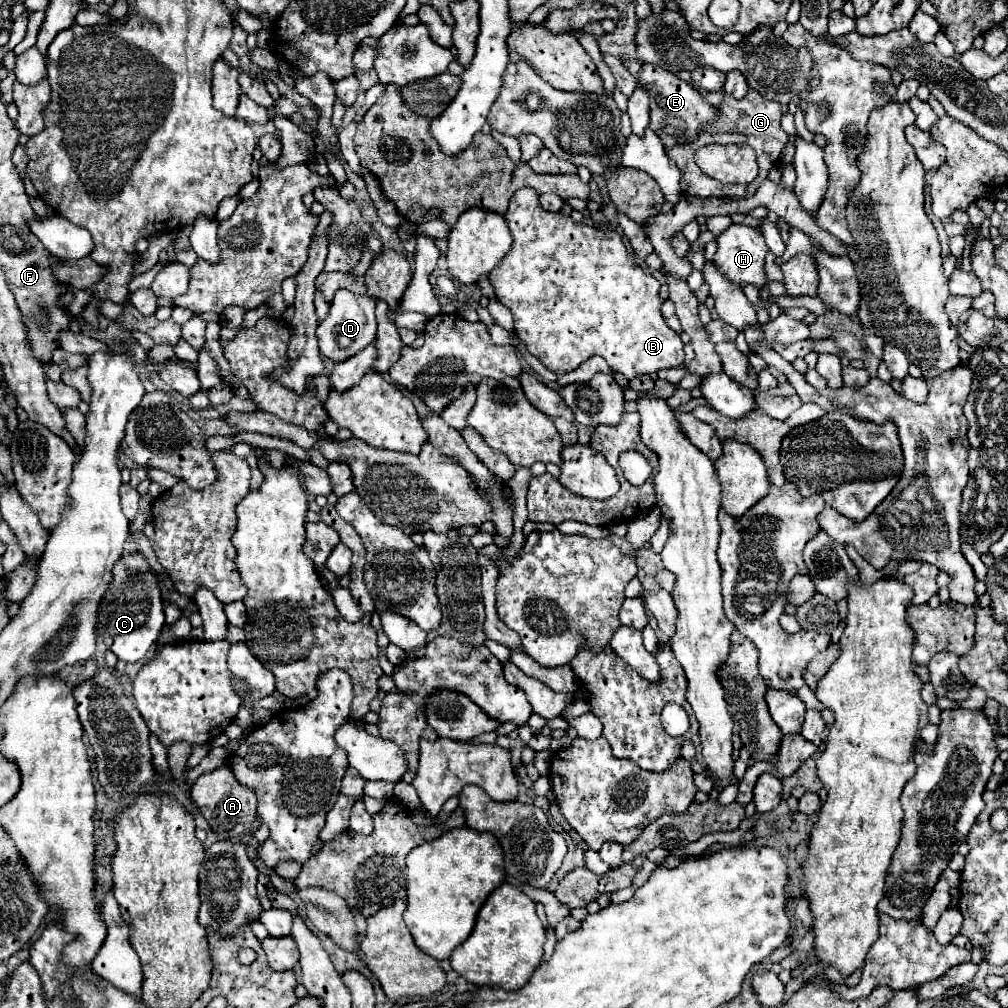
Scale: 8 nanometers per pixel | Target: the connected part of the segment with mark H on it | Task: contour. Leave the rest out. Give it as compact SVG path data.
M733 224L729 226L719 238L717 238L719 250L715 254L715 264L719 268L719 272L733 284L737 284L737 288L743 288L745 284L755 286L757 290L761 290L767 284L767 276L765 276L765 256L769 252L761 232L757 228L751 226L743 226L743 224Z

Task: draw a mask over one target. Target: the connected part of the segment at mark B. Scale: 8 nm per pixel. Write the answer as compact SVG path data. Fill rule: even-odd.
M531 188L517 190L509 202L505 220L509 224L513 244L501 264L493 270L493 274L489 274L489 280L495 288L497 300L513 314L517 338L523 340L529 352L551 372L557 376L567 374L591 356L603 356L607 364L627 380L683 364L683 342L661 316L661 284L635 264L635 260L627 254L623 236L617 230L599 230L587 224L577 224L571 216L563 216L561 212L549 214L541 210L537 194Z

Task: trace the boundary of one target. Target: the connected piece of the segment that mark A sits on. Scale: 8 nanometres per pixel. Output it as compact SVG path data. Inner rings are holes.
M219 766L211 772L205 772L197 778L191 790L193 802L199 806L199 812L205 820L209 820L211 830L219 836L219 840L231 840L239 838L243 834L253 834L251 832L251 822L253 816L257 814L257 798L255 792L247 786L241 786L235 778L235 774L229 770L229 766Z

